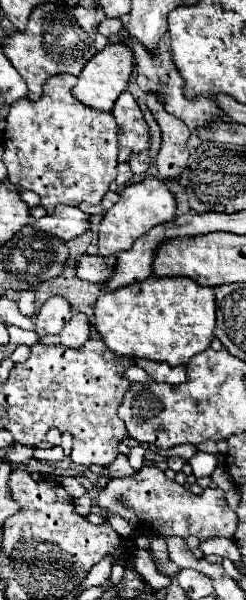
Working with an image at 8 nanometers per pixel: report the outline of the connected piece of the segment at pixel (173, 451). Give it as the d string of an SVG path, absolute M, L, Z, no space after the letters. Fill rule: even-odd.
M184 444L184 446L174 446L174 448L158 448L158 454L160 456L180 456L180 458L184 458L184 460L190 460L192 456L194 456L194 452L196 452L196 446L190 446L190 444Z

